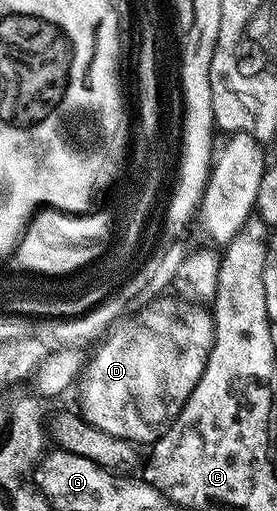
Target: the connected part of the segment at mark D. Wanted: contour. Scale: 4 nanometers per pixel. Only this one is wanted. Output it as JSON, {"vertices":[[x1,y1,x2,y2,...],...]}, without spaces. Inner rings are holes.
{"vertices":[[179,295,148,300,143,309,124,316,98,342,99,350,90,354,77,385,78,412,93,427,105,431,105,435,132,443,154,443,175,422,189,395,193,395,193,387,197,387,197,379,201,379,207,366,214,334,215,318,206,304,184,300]]}

